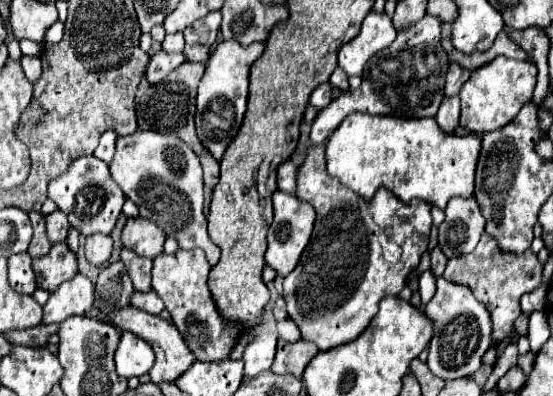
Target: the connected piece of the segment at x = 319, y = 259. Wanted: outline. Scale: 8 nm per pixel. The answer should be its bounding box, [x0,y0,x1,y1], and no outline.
[283,143,431,351]

